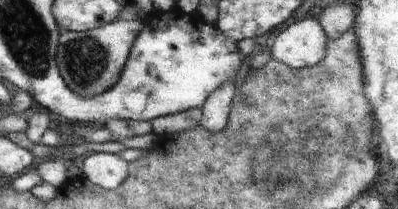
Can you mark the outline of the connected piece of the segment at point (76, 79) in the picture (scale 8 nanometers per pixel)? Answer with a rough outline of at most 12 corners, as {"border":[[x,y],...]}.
{"border":[[145,20],[65,31],[68,85],[97,96],[121,80]]}

